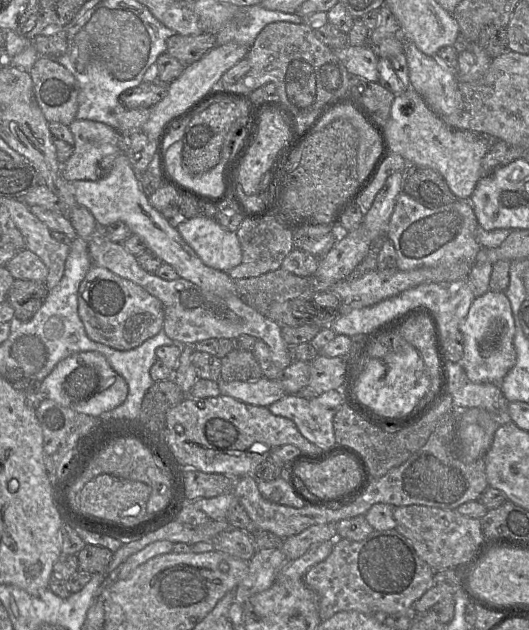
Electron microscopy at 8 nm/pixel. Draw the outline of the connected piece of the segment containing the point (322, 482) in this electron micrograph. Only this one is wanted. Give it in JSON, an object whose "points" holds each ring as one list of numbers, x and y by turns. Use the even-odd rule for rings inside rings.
{"points":[[337,455,319,463,301,463,296,474,312,495,340,499,358,489,364,479,360,463,350,455]]}

